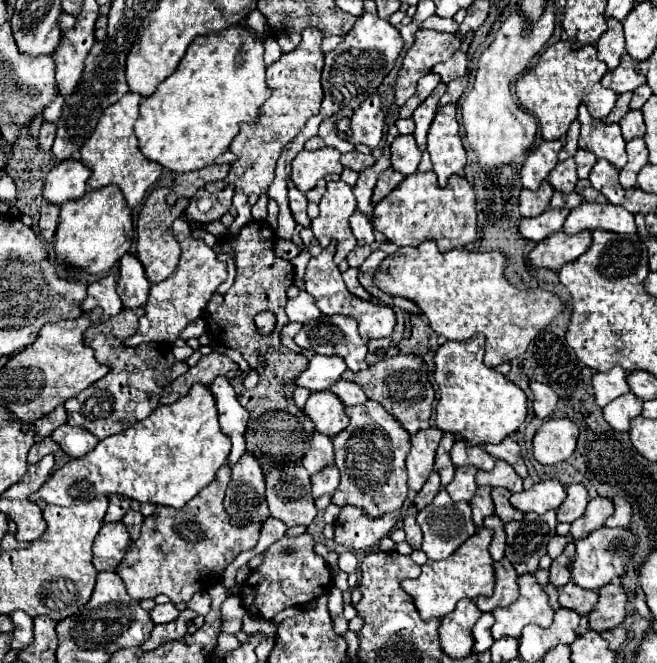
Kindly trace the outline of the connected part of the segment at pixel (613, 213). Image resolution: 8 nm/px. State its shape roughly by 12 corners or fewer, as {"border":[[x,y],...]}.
{"border":[[582,202],[564,232],[636,232],[634,214],[610,202]]}

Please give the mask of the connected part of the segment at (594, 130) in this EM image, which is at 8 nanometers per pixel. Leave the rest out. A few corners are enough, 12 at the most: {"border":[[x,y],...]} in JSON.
{"border":[[578,108],[582,124],[578,146],[612,162],[626,164],[620,124]]}

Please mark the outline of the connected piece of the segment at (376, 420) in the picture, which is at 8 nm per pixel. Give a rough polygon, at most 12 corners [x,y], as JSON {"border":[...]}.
{"border":[[376,400],[332,438],[332,502],[400,510],[410,434]]}

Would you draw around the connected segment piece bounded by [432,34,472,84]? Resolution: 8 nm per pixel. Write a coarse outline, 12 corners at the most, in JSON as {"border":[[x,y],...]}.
{"border":[[472,36],[450,60],[436,64],[432,72],[440,74],[444,84],[466,76],[468,52]]}

